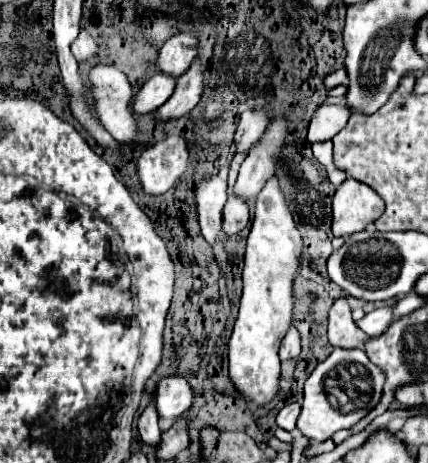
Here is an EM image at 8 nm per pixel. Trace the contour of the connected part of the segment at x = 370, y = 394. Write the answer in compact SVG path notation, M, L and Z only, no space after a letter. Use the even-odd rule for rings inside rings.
M336 347L328 355L328 359L318 363L312 375L306 379L302 413L298 417L298 429L314 445L330 439L340 429L350 429L380 403L384 381L386 381L384 371L378 365L374 365L366 357L366 353L362 353L362 349L338 349ZM330 395L350 395L350 403L346 407L334 405Z

